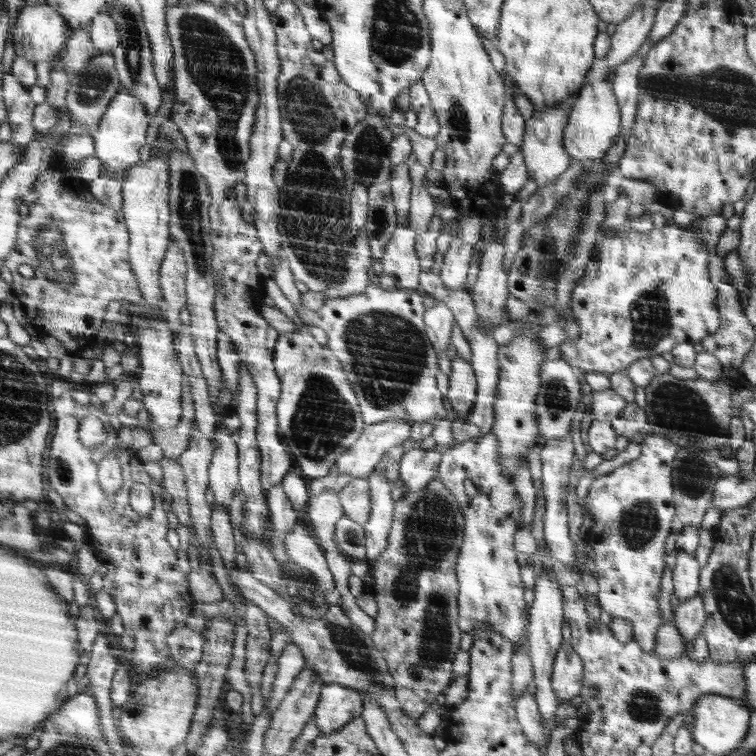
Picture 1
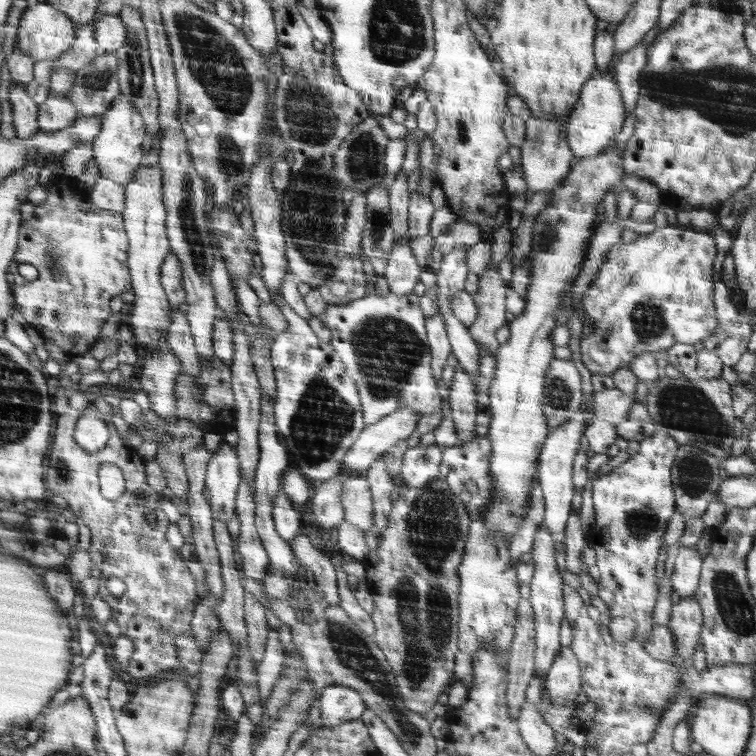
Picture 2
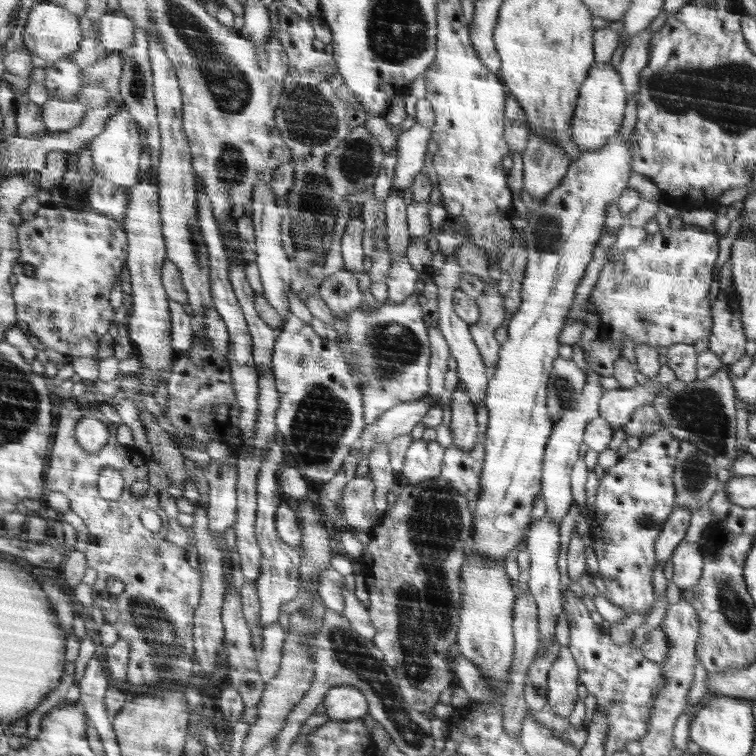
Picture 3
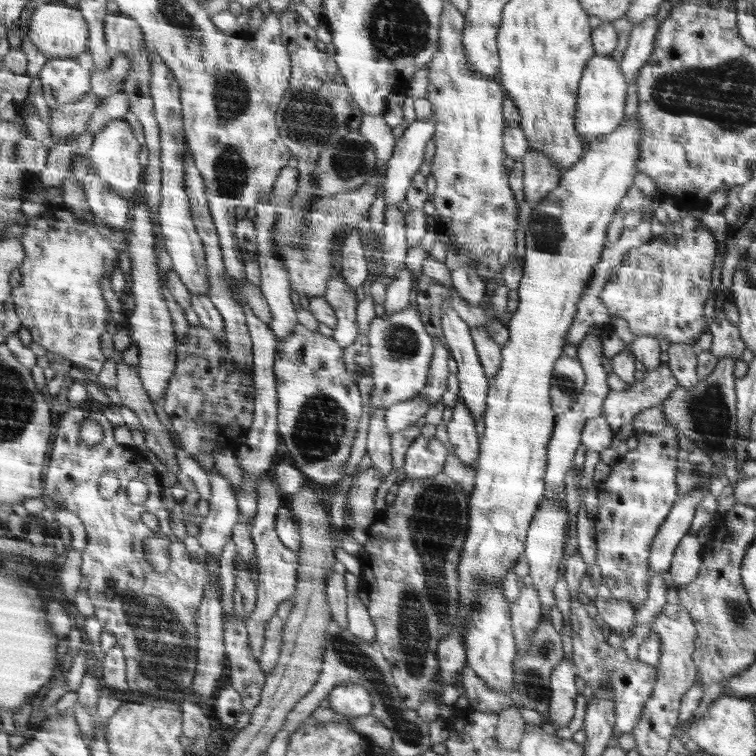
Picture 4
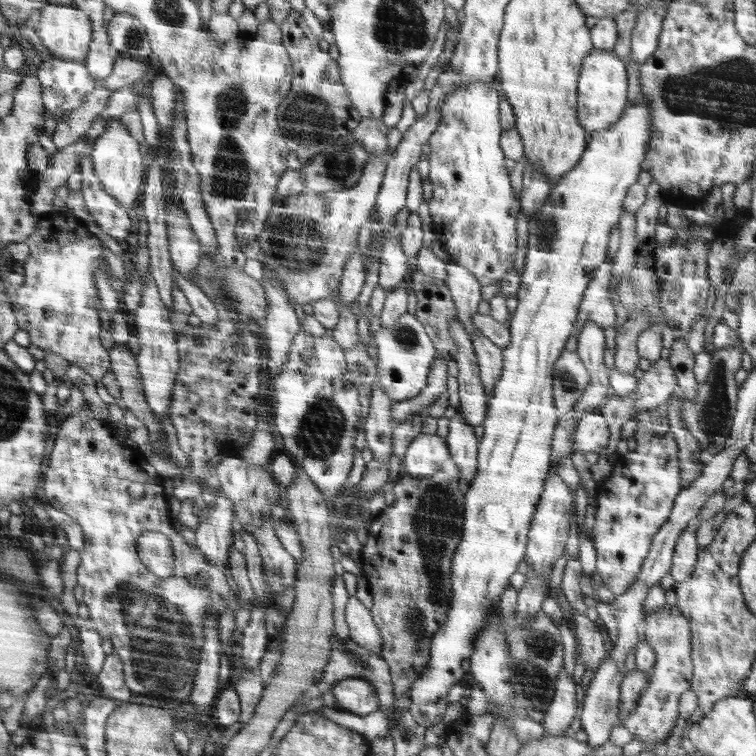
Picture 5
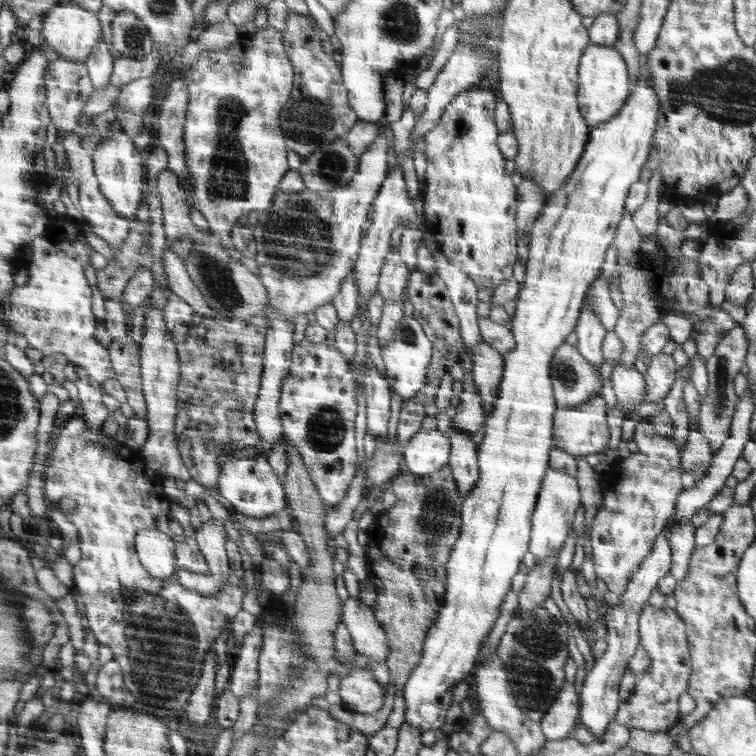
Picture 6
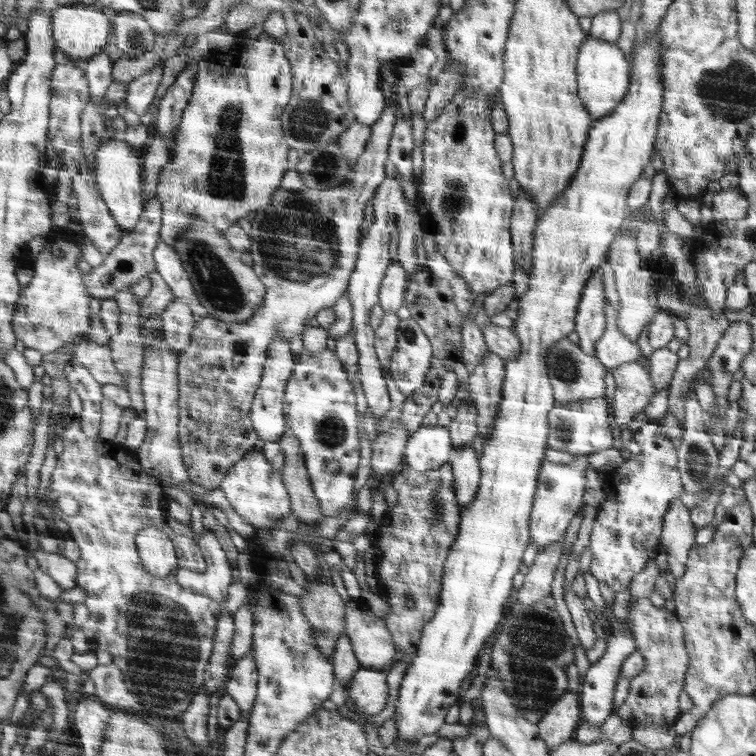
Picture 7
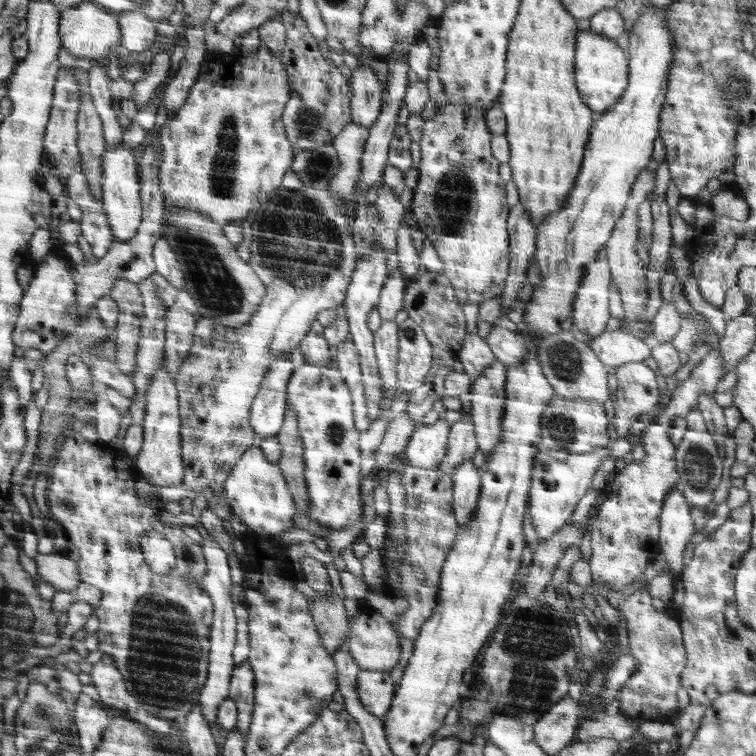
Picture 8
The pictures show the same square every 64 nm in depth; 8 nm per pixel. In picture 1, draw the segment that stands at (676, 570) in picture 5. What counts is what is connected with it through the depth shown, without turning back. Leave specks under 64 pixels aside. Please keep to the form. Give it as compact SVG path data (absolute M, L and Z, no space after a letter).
M678 550L676 564L673 566L673 584L674 593L681 603L695 597L700 590L700 574L701 566L694 554L688 554L682 550Z

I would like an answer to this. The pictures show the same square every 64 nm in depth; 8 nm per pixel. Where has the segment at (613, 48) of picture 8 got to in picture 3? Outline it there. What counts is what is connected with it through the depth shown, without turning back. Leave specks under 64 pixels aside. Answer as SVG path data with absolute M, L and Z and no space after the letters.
M594 62L589 76L580 84L576 114L571 124L571 140L580 154L602 149L622 126L628 93L616 66L611 62Z

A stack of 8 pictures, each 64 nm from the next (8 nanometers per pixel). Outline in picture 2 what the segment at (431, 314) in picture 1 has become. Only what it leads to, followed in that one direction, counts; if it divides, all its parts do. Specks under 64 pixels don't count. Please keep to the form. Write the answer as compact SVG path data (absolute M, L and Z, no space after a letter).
M438 310L434 315L426 319L426 328L429 329L429 346L433 355L434 379L442 379L442 370L446 364L446 359L451 353L451 346L444 327L444 313Z

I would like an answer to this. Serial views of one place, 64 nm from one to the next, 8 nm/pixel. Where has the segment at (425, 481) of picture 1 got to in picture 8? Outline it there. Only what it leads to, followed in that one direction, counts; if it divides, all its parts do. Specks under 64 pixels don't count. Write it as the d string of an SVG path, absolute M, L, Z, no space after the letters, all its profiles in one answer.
M444 420L416 426L402 452L403 461L416 468L434 471L449 450L449 425Z

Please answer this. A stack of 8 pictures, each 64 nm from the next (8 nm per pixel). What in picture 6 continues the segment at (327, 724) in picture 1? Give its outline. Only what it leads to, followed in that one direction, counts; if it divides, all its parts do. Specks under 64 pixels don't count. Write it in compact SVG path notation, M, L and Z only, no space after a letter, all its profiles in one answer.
M363 669L343 675L341 679L337 690L345 708L360 714L372 714L382 708L384 693L374 674Z

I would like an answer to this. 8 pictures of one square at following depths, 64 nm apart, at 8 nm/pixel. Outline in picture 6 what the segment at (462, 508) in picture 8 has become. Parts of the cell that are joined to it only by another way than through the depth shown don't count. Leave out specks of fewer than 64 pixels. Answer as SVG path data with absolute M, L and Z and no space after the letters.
M451 429L449 434L452 442L449 466L454 480L457 481L458 492L461 493L462 498L466 498L478 481L479 446L472 440L470 433Z

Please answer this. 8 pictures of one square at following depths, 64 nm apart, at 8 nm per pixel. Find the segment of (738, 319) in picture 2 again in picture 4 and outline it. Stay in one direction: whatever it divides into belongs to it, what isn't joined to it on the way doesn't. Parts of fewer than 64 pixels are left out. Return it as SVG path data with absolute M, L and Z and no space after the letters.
M724 311L715 313L709 324L712 333L712 345L709 351L717 357L730 356L730 358L740 358L744 352L746 343L742 340L741 332L738 327L733 326Z

